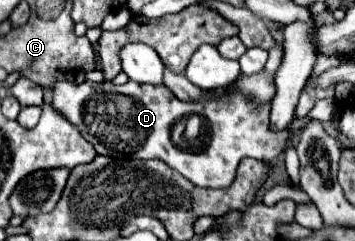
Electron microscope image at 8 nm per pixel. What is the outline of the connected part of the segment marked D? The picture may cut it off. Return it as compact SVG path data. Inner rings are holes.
M61 79L61 81L53 81L45 93L49 97L49 89L51 89L51 105L57 113L61 113L65 119L69 119L69 123L73 123L79 133L95 147L95 151L99 155L107 155L107 157L119 157L119 159L161 159L165 161L171 169L179 171L183 177L187 177L191 183L195 183L197 187L213 187L213 189L225 189L233 183L235 179L235 171L241 159L245 157L253 157L259 161L271 163L275 161L281 153L285 153L285 149L289 145L297 147L301 133L305 131L305 127L297 129L295 133L285 129L279 133L269 131L269 107L253 107L253 103L249 103L247 99L243 99L241 95L229 95L229 97L217 97L219 101L179 101L165 85L161 87L149 87L149 85L141 85L141 83L133 83L127 81L125 85L115 85L115 83L93 83L93 81L83 81L79 85L75 85L73 81ZM189 115L199 115L205 121L205 129L201 131L201 135L197 139L185 139L183 131L185 131L185 121Z

